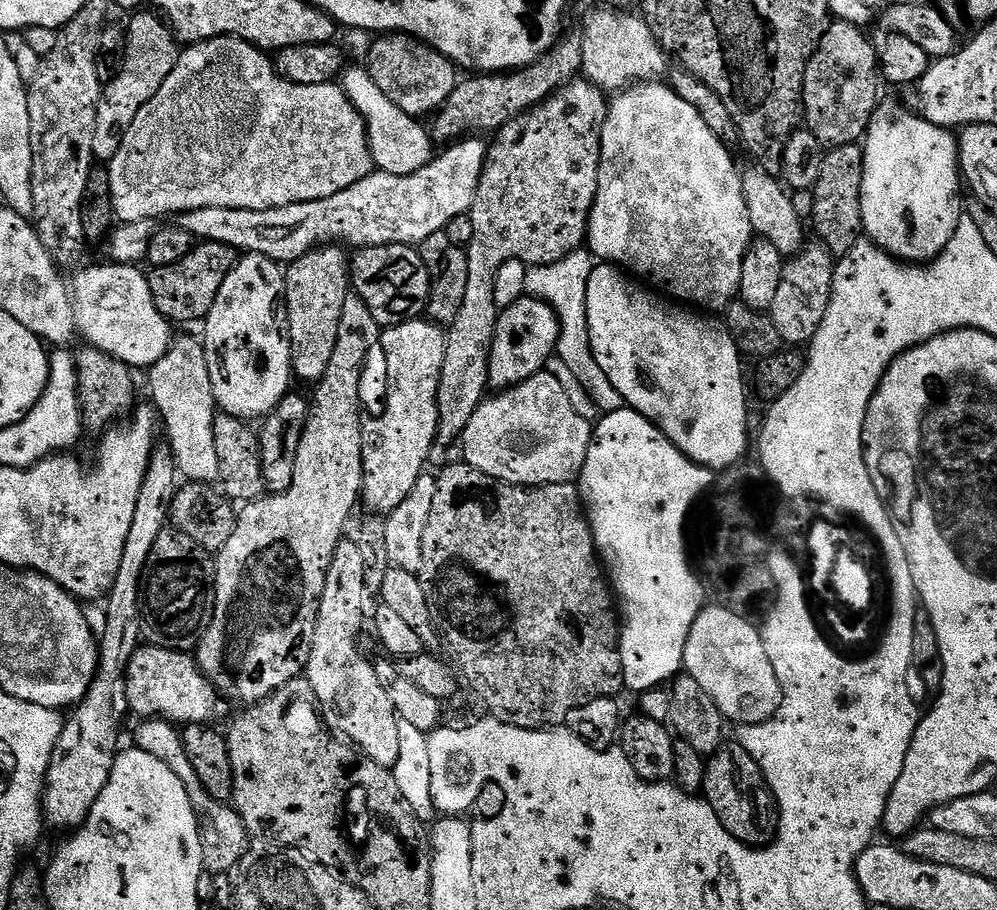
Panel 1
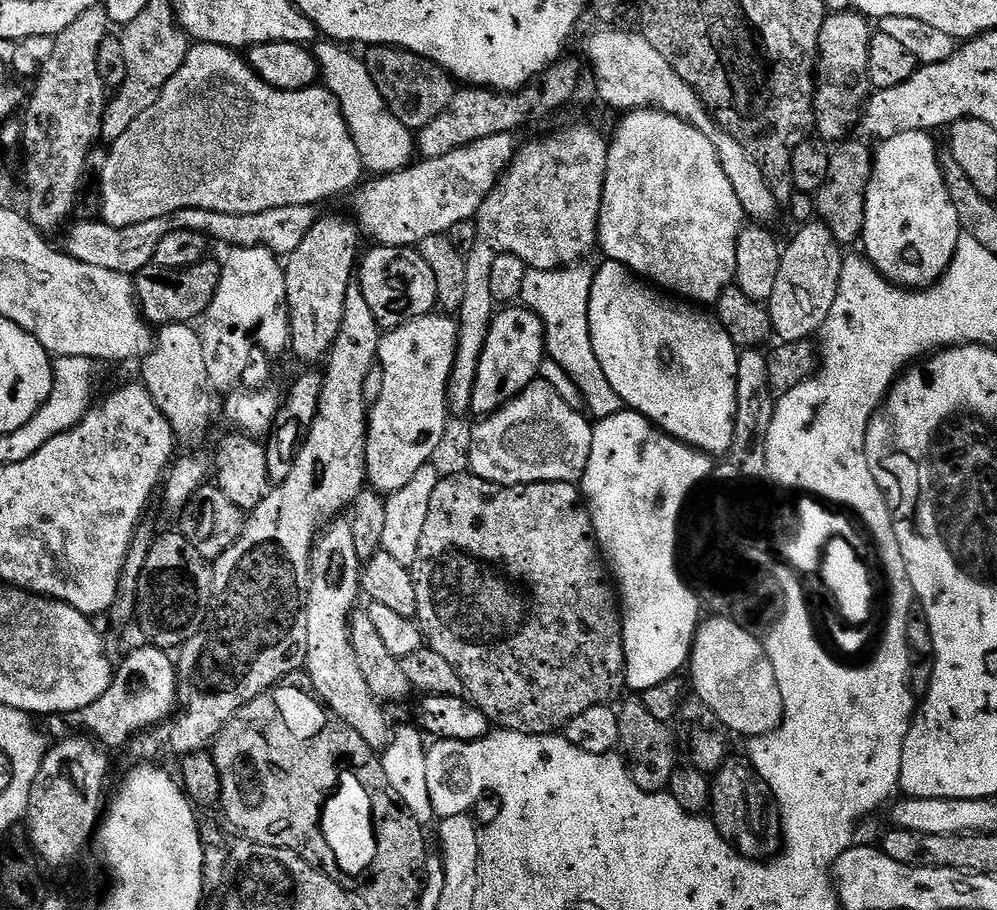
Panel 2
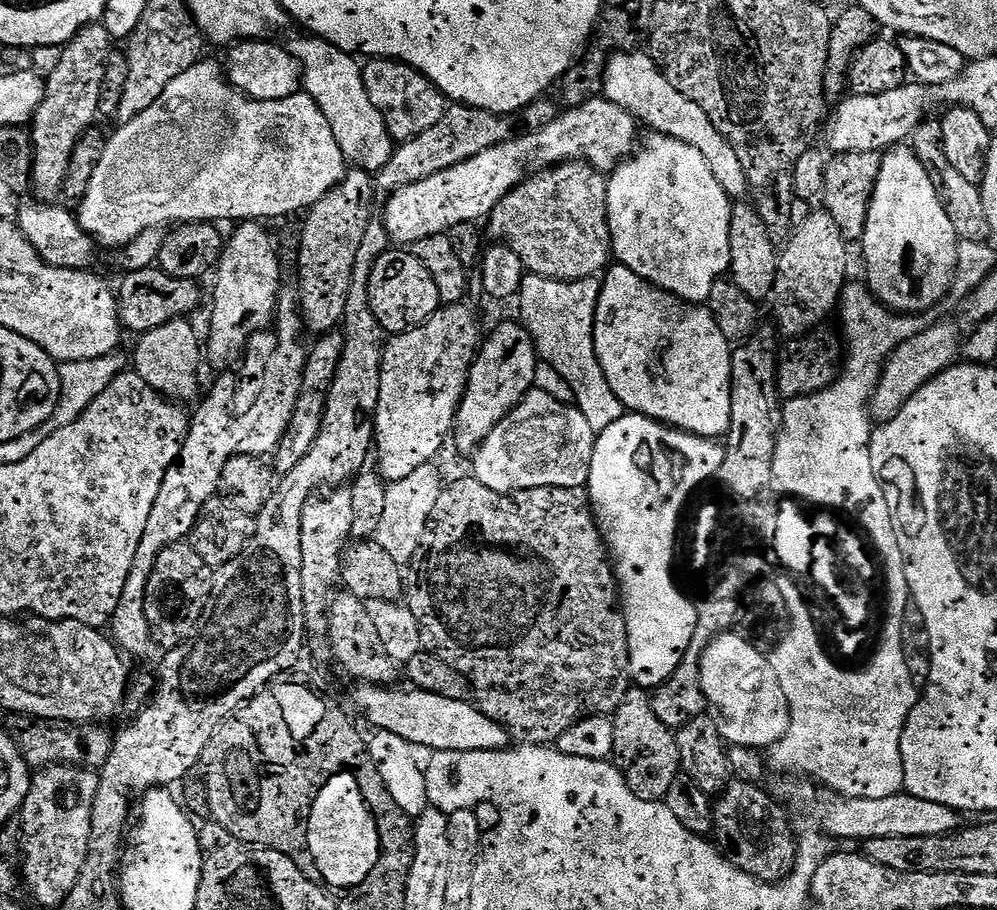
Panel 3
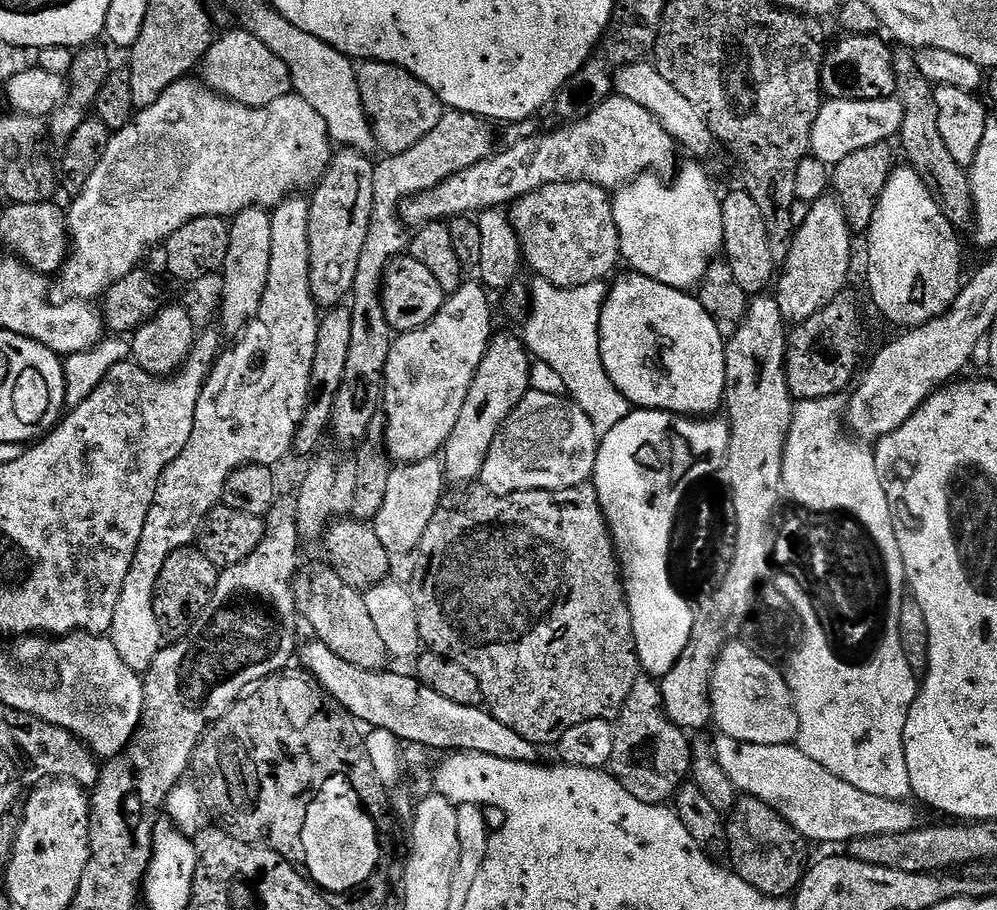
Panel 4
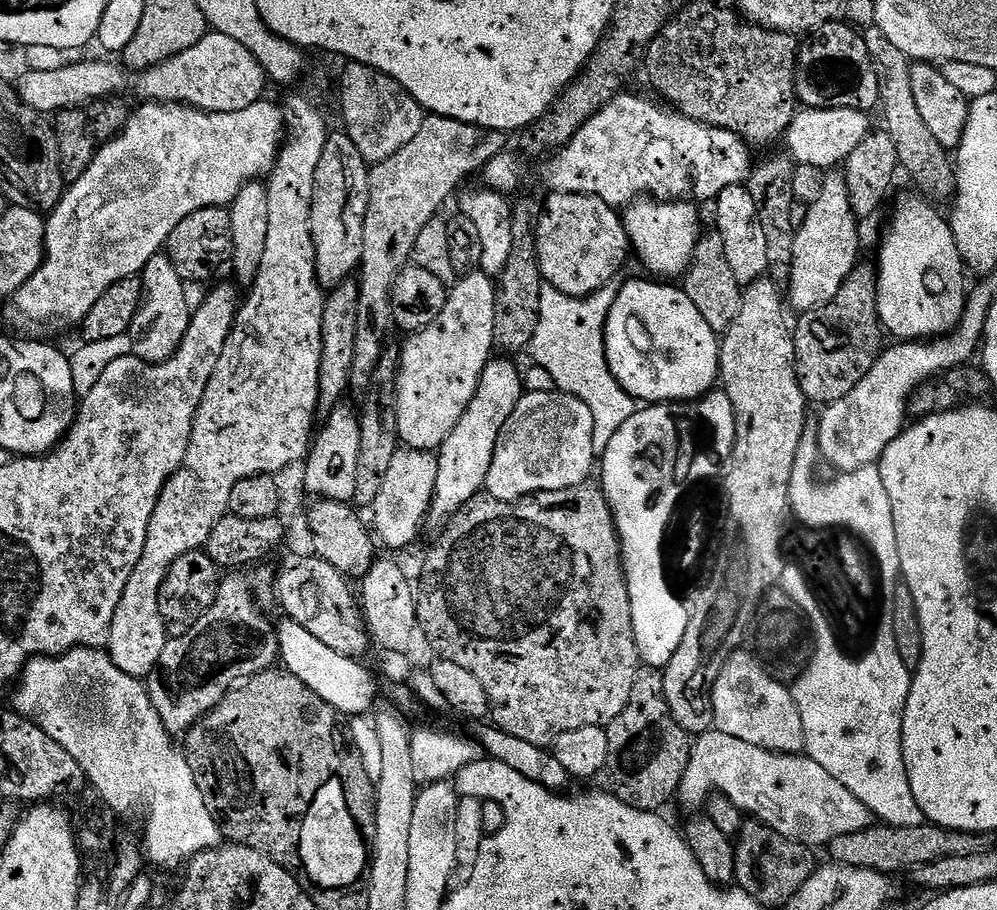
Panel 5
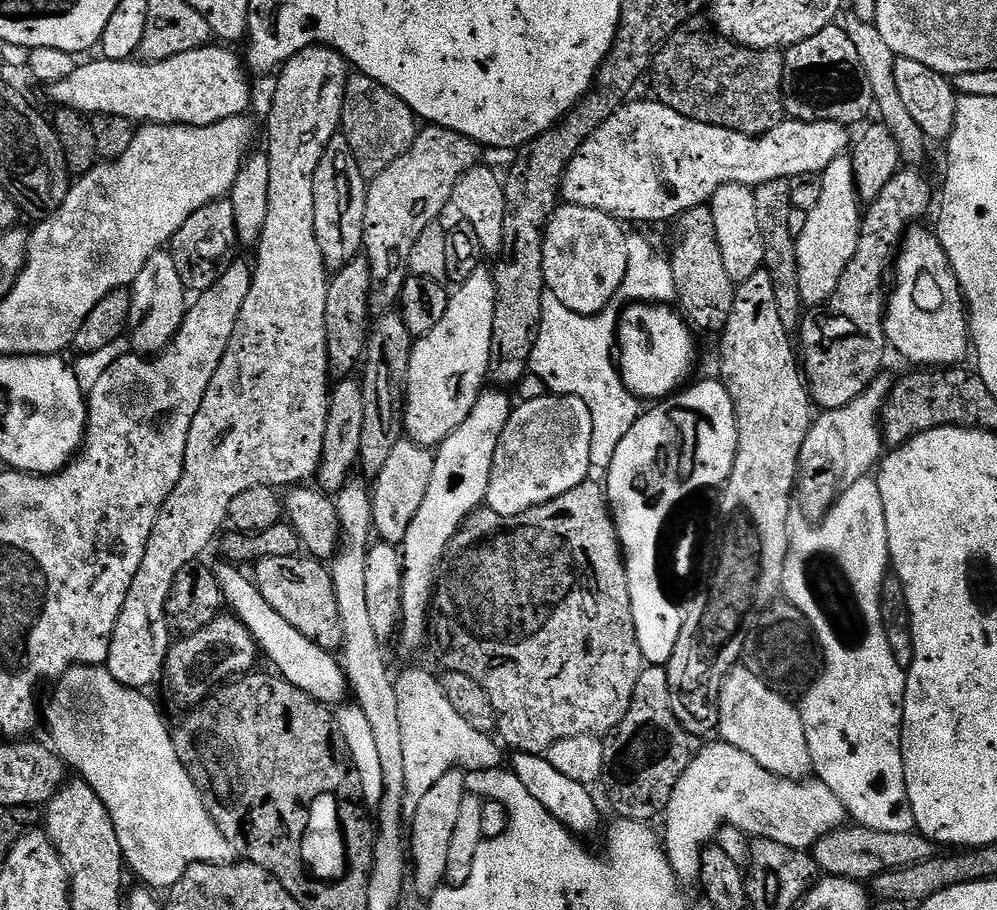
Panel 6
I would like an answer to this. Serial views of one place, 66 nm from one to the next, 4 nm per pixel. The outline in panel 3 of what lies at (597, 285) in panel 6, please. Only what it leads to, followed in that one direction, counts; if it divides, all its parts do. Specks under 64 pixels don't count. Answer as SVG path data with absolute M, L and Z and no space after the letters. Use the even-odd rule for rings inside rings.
M570 160L567 164L558 164L529 176L523 184L519 184L514 190L510 190L510 194L506 194L506 198L502 198L502 202L498 202L498 206L494 206L492 215L487 217L487 224L488 232L492 235L493 241L507 244L509 248L513 248L518 253L552 252L550 274L556 280L581 280L587 276L596 276L603 273L613 259L612 239L610 238L610 226L608 225L608 182L605 173L599 172L598 169L583 160Z

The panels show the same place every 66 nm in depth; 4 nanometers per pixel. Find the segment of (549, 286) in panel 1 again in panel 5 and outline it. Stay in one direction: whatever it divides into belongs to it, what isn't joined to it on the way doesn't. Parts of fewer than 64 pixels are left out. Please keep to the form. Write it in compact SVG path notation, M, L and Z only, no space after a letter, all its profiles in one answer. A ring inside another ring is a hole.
M545 286L542 290L542 302L540 303L540 317L538 318L538 330L534 334L530 345L530 353L534 364L542 367L550 374L555 387L561 392L570 394L586 406L590 406L590 414L594 414L594 450L603 454L614 434L622 430L622 426L638 410L637 401L632 399L626 390L614 378L614 374L608 365L606 358L606 346L604 345L604 327L606 318L610 314L610 306L616 301L616 292L611 287L603 288L593 296L578 297L562 294L562 290L551 286Z

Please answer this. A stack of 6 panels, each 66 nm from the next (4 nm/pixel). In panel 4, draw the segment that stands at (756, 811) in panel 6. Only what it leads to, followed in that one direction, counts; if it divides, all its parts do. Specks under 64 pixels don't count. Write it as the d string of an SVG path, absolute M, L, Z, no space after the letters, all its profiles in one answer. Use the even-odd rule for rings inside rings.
M723 734L717 737L714 740L716 762L737 793L753 796L770 806L805 841L817 840L820 844L844 846L858 838L906 834L917 827L916 812L908 802L878 798L874 794L866 794L866 790L850 786L850 782L830 774L826 766L818 766L818 762L802 754L798 746L762 746Z

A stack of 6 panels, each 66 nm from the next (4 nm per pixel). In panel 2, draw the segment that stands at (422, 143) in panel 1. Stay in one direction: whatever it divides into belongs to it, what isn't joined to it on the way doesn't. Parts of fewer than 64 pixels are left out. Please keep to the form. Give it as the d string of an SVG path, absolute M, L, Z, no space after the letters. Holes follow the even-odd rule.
M329 40L319 41L312 50L313 56L319 62L321 81L336 97L365 169L372 174L401 172L413 163L415 135L394 117L388 101L382 98L381 91L375 85L367 63L350 52L353 51Z

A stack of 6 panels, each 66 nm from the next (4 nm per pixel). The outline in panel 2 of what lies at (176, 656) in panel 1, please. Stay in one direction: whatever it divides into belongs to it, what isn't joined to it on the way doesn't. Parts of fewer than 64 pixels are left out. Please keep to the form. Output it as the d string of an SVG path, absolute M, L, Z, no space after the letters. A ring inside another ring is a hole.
M143 647L134 649L121 664L115 665L112 684L106 694L98 698L98 702L86 706L80 712L71 713L70 720L76 727L73 729L80 734L88 733L105 749L122 747L131 736L144 731L147 733L177 711L178 677L173 657L168 657L171 655L165 649Z

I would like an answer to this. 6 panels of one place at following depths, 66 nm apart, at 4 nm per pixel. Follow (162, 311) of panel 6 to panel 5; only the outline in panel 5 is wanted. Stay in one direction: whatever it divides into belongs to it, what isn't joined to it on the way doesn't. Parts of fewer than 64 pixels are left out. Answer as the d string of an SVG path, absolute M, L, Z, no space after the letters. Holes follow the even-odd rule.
M166 254L155 256L145 266L142 273L143 303L133 318L133 329L144 328L135 333L132 341L132 355L147 364L166 362L182 346L182 338L186 338L186 330L192 321L193 305L188 305L186 281L174 270L174 262Z

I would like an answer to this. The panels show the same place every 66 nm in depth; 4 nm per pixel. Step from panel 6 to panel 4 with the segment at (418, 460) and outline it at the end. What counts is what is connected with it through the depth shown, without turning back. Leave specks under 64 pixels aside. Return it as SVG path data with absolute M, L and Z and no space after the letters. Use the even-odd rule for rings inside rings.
M439 459L393 467L390 482L386 486L386 502L382 502L382 510L378 510L374 521L378 542L386 546L389 557L404 556L407 552L415 553L419 549L422 534L426 534L430 518L434 518L446 495L444 484L446 485L446 473Z

